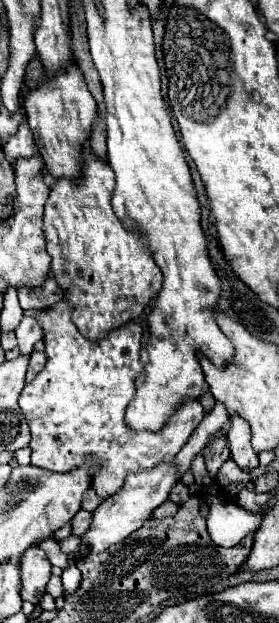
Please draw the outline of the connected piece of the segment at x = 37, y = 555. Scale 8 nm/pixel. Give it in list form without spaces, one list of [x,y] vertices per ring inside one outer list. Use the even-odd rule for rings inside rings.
[[[33,545],[21,557],[21,597],[37,605],[51,579],[51,563],[41,547]]]

